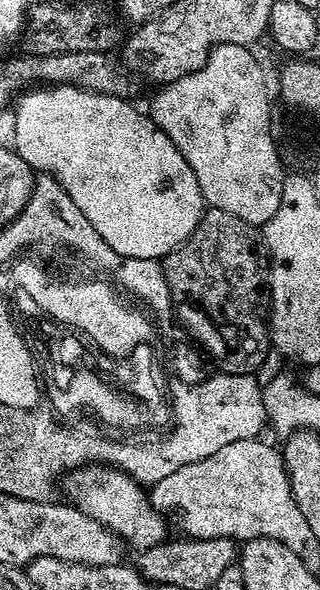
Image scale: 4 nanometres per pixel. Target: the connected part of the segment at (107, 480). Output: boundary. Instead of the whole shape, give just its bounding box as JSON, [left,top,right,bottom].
[61,464,168,551]

